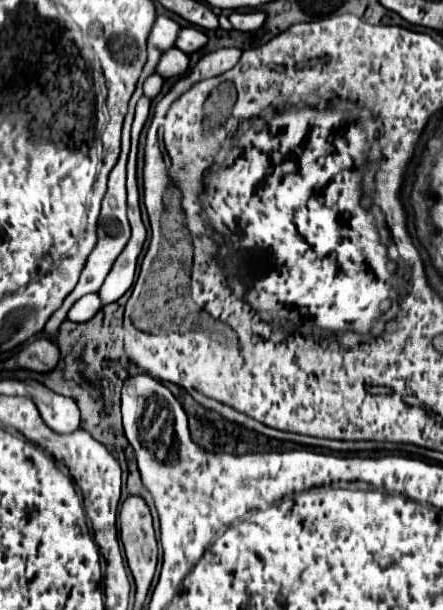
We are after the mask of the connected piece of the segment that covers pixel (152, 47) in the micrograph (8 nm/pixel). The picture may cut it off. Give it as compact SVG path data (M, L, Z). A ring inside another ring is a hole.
M158 16L154 26L152 26L152 32L148 36L148 60L144 64L144 70L140 74L140 80L138 80L138 90L142 86L142 82L154 74L154 68L156 68L156 62L160 58L160 54L168 48L174 46L174 40L176 40L176 34L178 34L180 26L170 20L168 16Z

